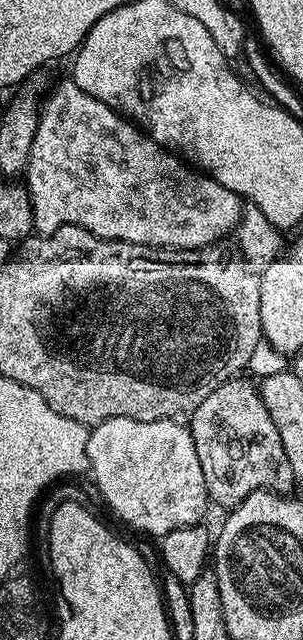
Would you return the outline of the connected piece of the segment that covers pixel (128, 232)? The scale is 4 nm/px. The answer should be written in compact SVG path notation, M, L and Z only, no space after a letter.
M71 80L58 83L53 88L52 95L50 94L51 90L42 102L38 132L34 136L34 144L26 167L26 177L28 176L26 189L28 199L32 201L32 225L37 235L52 234L63 226L81 226L83 230L89 230L91 234L99 238L109 238L119 242L129 242L139 246L155 246L169 250L201 250L204 246L216 244L216 241L223 234L231 235L236 227L240 225L242 199L239 194L235 194L230 188L218 184L199 169L185 164L173 151L165 150L164 147L148 137L139 125L133 124L129 119L111 110L106 104L102 104L102 100L94 100L94 96L82 92L82 88L78 88L78 84Z

